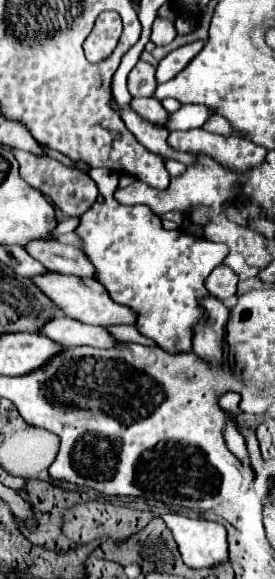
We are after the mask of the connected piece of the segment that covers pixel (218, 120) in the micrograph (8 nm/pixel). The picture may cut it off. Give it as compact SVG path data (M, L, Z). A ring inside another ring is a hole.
M212 115L204 125L202 125L204 131L210 131L210 133L220 133L220 135L238 135L230 123L224 119L224 117L218 117L218 115Z

